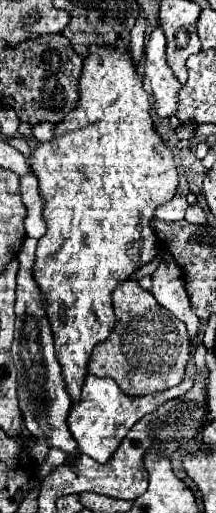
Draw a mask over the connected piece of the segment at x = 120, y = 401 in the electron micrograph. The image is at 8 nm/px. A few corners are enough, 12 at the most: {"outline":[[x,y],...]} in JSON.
{"outline":[[87,375],[67,423],[81,453],[105,463],[127,431],[193,379],[151,397],[127,397]]}

